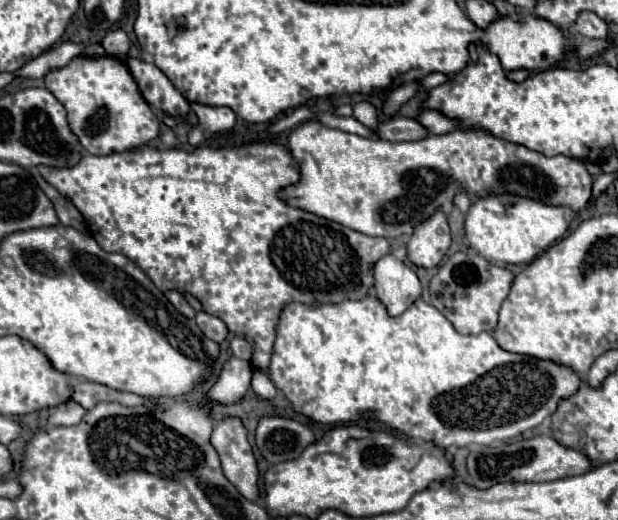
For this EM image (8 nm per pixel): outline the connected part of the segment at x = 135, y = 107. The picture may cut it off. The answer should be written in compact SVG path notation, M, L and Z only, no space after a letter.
M76 56L70 64L50 70L44 84L66 108L70 130L90 154L134 150L158 136L158 118L142 98L128 66L114 56Z

